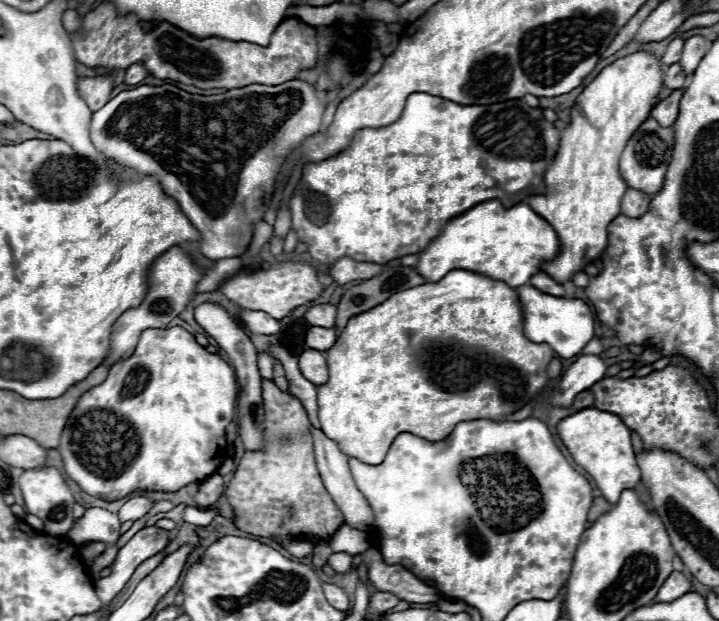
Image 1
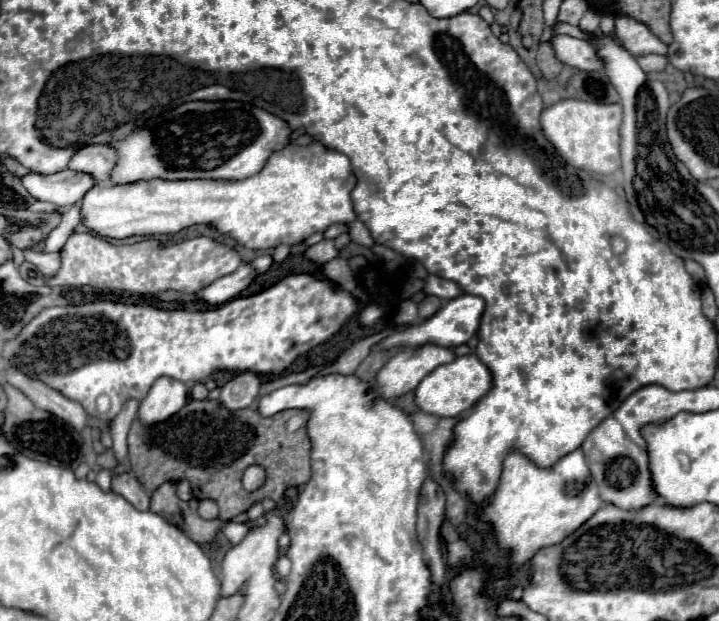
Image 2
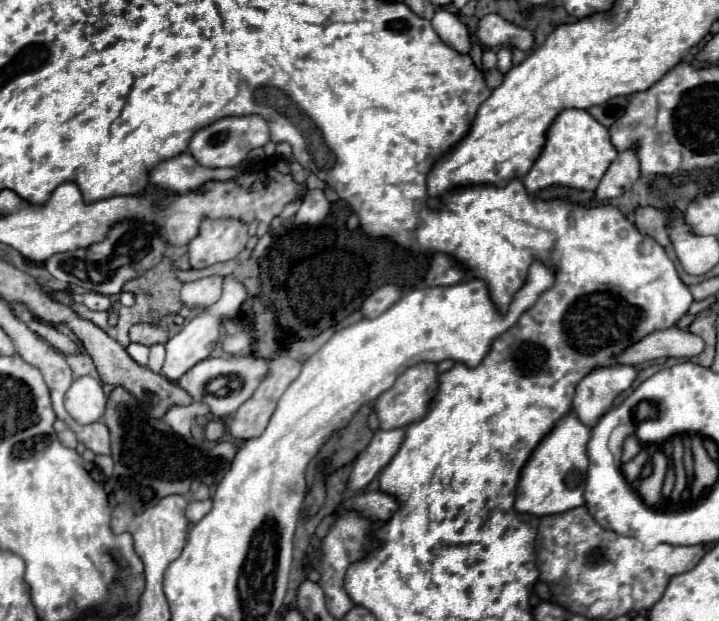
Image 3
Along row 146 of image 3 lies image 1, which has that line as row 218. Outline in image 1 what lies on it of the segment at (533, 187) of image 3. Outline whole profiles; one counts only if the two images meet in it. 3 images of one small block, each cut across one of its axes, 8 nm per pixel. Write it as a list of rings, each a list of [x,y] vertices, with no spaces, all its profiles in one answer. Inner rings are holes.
[[[636,52],[606,66],[578,96],[572,120],[562,130],[558,154],[544,174],[546,194],[528,200],[528,206],[558,234],[558,256],[542,264],[542,272],[556,282],[572,280],[574,274],[602,258],[608,244],[606,228],[620,214],[620,202],[628,190],[618,172],[618,160],[630,136],[650,116],[662,76],[664,66],[652,54]]]

